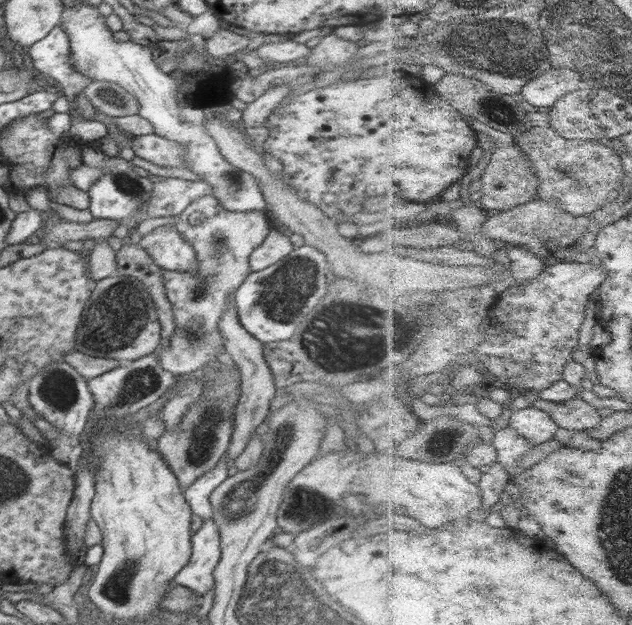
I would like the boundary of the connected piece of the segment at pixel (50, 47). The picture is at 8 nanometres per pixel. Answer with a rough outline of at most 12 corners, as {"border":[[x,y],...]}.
{"border":[[61,25],[30,46],[39,76],[63,87],[69,115],[92,79],[68,64],[70,43]]}

